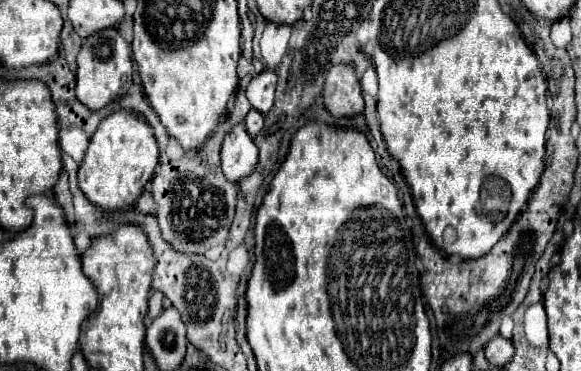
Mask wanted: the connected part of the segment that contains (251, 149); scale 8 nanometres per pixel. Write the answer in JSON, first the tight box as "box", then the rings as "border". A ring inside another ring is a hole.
{"box":[220,123,258,183],"border":[[[238,123],[222,141],[220,161],[224,177],[232,183],[252,173],[258,163],[258,147],[248,137],[242,123]]]}

